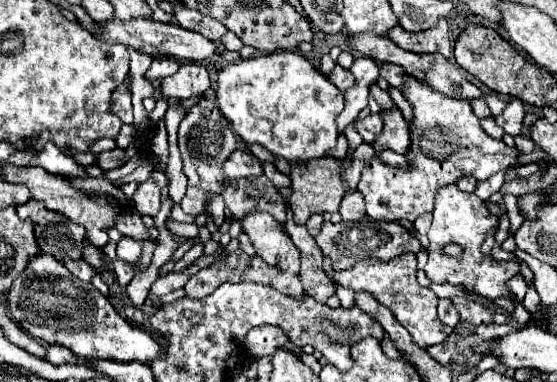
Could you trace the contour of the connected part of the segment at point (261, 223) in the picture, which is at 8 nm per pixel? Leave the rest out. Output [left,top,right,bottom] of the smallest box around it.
[243,213,299,273]

